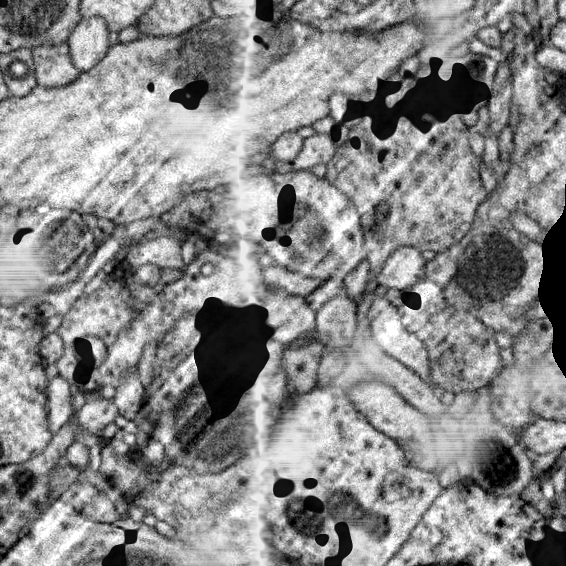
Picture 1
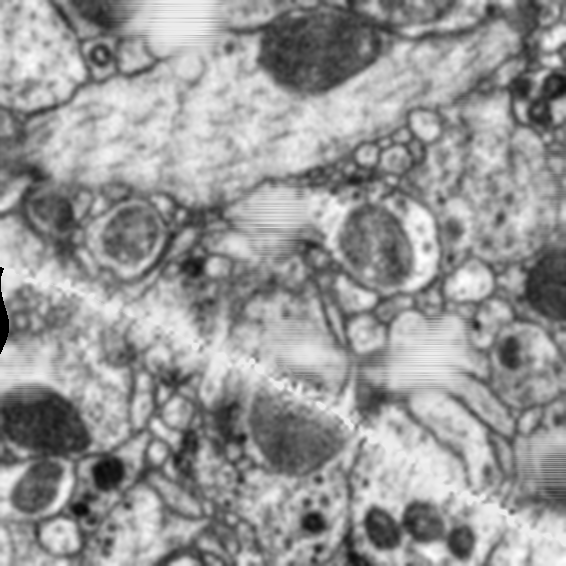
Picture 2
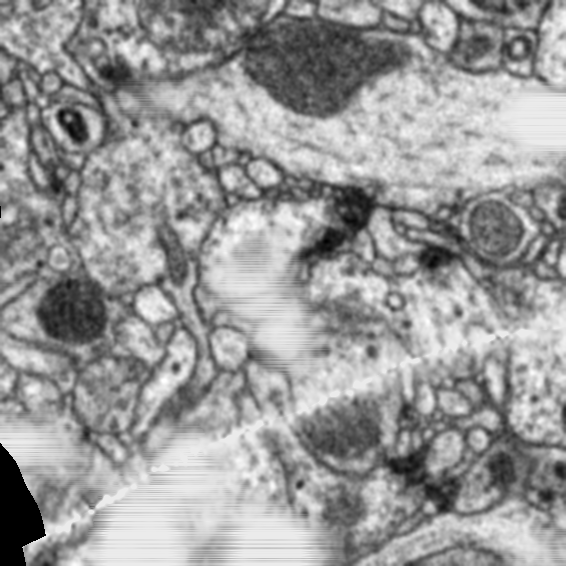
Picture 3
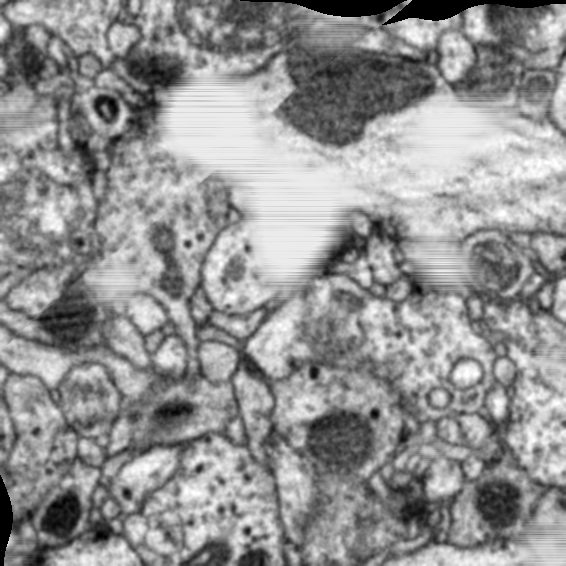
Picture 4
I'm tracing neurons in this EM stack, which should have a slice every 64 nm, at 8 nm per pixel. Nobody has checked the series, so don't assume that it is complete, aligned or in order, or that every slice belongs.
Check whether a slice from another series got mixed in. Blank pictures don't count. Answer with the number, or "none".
none

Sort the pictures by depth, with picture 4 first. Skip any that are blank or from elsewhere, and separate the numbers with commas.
4, 3, 1, 2

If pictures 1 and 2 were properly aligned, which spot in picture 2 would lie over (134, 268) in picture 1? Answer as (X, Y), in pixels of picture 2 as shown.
(208, 257)

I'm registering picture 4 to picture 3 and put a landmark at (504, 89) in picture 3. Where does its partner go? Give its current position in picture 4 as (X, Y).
(516, 129)

